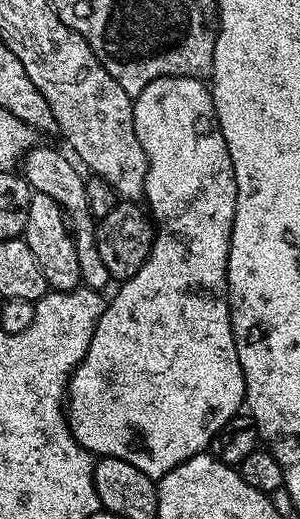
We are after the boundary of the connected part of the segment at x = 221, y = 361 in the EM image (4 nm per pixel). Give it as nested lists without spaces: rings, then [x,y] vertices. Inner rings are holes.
[[[164,76],[160,80],[152,80],[152,84],[148,84],[148,88],[144,88],[133,99],[133,103],[136,136],[148,160],[144,202],[156,223],[154,243],[140,272],[136,272],[136,276],[125,279],[119,285],[122,287],[115,292],[114,299],[111,297],[107,301],[106,310],[100,316],[92,334],[92,340],[88,344],[88,352],[82,357],[82,363],[75,368],[70,378],[68,419],[74,438],[91,454],[119,458],[132,464],[132,468],[140,468],[144,476],[157,480],[163,478],[168,472],[172,472],[172,468],[176,468],[192,456],[209,451],[210,441],[214,439],[214,434],[220,432],[220,428],[224,428],[228,420],[232,420],[240,413],[246,401],[244,372],[240,368],[240,356],[236,352],[234,343],[234,333],[230,323],[230,296],[226,288],[230,237],[236,212],[236,176],[232,168],[232,160],[228,156],[228,144],[224,144],[224,136],[218,126],[211,87],[203,79],[188,76]]]

